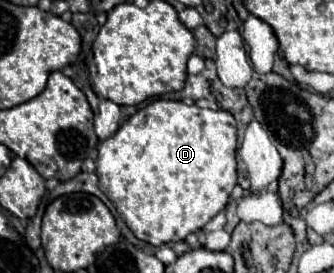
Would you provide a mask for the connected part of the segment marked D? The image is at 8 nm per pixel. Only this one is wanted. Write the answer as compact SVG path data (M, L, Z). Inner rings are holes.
M155 99L131 115L119 131L99 143L97 177L99 189L113 201L121 219L137 239L151 245L183 241L189 233L203 229L219 211L225 209L233 187L237 185L237 123L227 111L201 109L173 99Z

